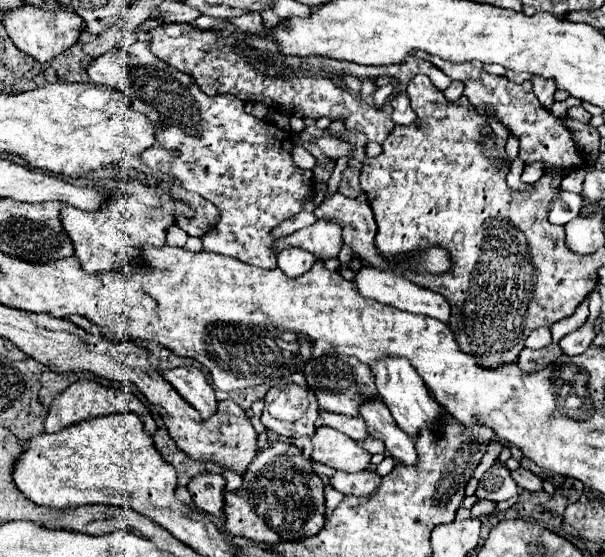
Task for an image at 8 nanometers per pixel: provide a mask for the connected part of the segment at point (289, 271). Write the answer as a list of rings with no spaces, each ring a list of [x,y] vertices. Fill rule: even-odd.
[[[286,248],[278,254],[278,268],[288,278],[302,276],[312,268],[314,262],[316,262],[316,256],[312,256],[310,252],[304,252],[302,248]]]

